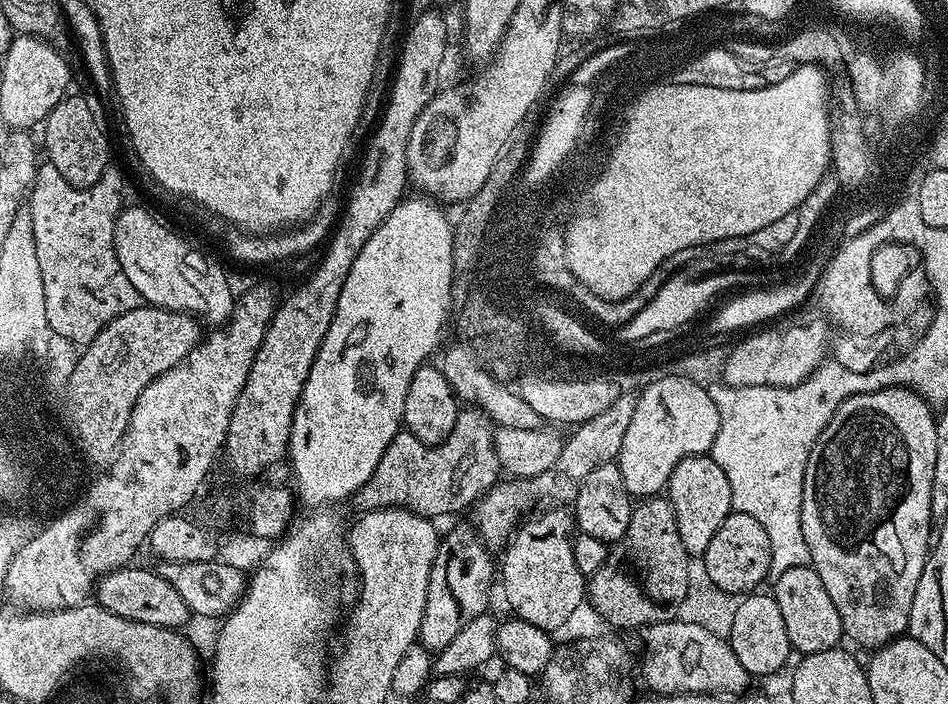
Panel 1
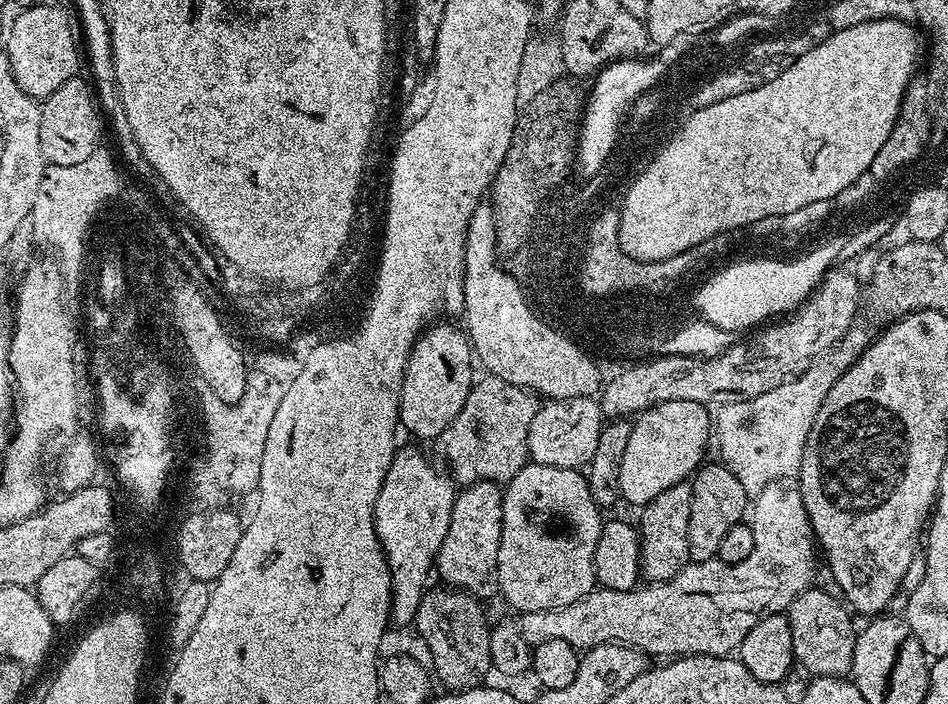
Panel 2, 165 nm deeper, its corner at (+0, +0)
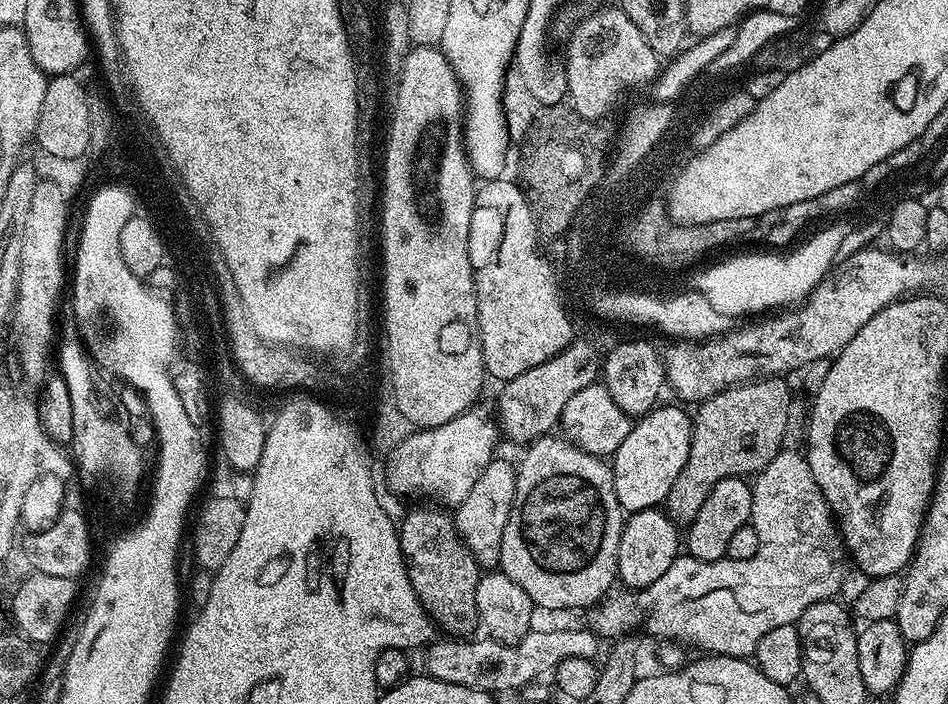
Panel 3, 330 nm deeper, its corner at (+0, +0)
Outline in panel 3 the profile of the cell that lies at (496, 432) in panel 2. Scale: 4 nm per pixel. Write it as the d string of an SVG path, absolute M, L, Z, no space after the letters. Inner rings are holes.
M580 338L573 339L572 343L563 349L562 352L558 354L554 354L554 358L550 358L546 362L542 362L538 366L534 366L530 370L526 370L526 374L518 374L518 378L514 378L513 380L507 381L503 385L504 388L500 392L500 401L497 402L496 408L500 411L500 420L498 416L498 428L501 433L504 432L509 436L510 439L513 440L514 443L520 444L519 446L527 445L529 442L533 440L539 440L541 436L549 435L557 427L557 424L560 420L560 414L564 407L566 406L566 402L570 402L570 398L574 398L574 394L578 394L578 390L586 390L586 386L590 386L591 384L597 383L598 377L601 375L602 368L602 352L599 352L598 349L595 348L594 345L591 344L588 340L580 340Z

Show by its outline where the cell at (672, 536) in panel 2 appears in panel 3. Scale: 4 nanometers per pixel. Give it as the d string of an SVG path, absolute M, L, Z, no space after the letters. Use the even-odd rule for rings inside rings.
M765 376L762 380L750 380L733 388L714 394L709 400L699 401L697 412L692 422L692 441L690 454L686 458L686 466L682 466L678 478L674 478L674 486L670 486L670 494L663 502L668 517L678 526L687 526L694 522L698 510L702 510L702 502L714 490L718 482L727 476L741 478L755 477L785 447L784 435L788 432L788 411L792 408L792 392L788 389L787 379L779 376Z

